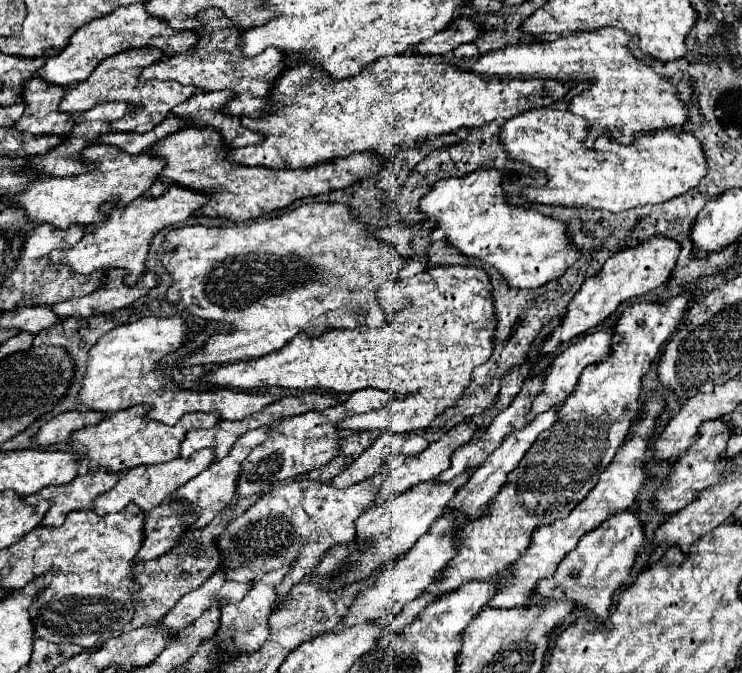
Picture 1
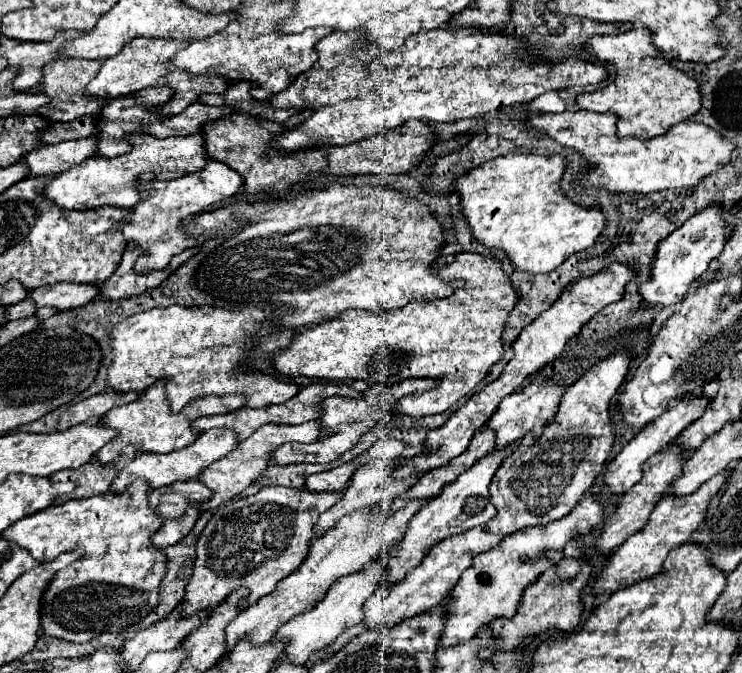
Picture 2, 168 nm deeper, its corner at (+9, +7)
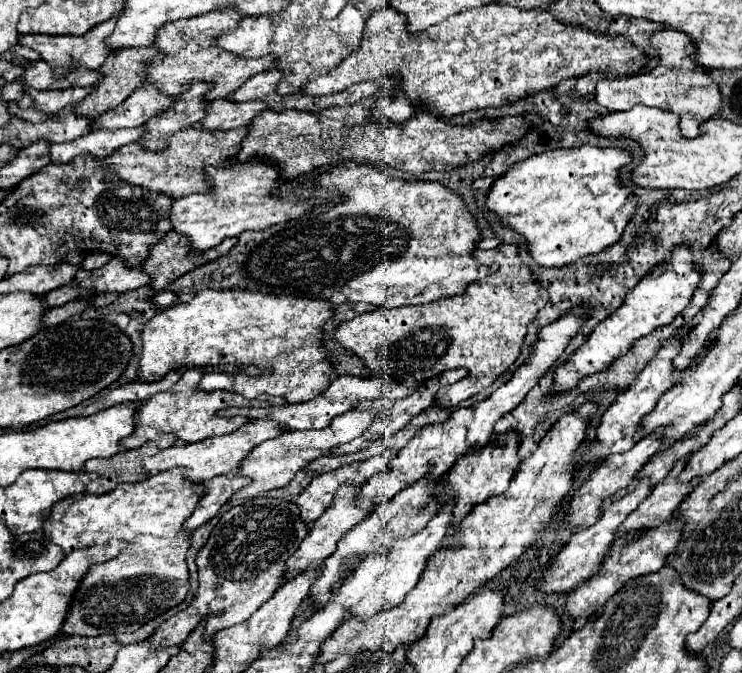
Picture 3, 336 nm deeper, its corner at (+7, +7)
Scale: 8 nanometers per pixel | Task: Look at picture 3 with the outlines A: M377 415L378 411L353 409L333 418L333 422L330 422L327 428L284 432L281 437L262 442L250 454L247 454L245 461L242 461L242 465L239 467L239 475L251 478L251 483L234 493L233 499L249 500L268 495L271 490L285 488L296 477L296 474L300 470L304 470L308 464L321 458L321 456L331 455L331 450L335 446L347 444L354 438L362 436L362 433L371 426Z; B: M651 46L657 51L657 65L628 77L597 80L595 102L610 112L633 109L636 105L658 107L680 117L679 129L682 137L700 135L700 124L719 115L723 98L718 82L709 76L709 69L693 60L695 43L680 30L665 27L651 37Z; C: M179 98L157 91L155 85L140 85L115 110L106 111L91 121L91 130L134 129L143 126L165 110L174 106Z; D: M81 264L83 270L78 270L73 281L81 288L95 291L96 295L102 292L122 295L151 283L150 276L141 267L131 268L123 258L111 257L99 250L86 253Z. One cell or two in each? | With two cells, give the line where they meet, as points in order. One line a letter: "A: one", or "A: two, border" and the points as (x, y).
A: one
B: one
C: one
D: two, border (112, 257), (100, 267), (89, 270), (83, 269)

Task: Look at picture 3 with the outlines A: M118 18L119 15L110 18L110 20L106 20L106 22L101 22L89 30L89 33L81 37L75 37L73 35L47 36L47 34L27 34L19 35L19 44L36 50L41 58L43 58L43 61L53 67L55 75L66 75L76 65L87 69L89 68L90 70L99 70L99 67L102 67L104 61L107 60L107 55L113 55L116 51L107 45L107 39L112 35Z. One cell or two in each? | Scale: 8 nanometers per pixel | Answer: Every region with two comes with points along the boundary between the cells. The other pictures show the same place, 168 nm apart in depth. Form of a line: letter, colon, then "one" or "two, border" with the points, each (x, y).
A: one

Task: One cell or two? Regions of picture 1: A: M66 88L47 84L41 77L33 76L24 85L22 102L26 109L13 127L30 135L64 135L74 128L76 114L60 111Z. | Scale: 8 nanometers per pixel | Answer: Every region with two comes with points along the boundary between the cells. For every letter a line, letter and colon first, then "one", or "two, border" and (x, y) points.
A: one

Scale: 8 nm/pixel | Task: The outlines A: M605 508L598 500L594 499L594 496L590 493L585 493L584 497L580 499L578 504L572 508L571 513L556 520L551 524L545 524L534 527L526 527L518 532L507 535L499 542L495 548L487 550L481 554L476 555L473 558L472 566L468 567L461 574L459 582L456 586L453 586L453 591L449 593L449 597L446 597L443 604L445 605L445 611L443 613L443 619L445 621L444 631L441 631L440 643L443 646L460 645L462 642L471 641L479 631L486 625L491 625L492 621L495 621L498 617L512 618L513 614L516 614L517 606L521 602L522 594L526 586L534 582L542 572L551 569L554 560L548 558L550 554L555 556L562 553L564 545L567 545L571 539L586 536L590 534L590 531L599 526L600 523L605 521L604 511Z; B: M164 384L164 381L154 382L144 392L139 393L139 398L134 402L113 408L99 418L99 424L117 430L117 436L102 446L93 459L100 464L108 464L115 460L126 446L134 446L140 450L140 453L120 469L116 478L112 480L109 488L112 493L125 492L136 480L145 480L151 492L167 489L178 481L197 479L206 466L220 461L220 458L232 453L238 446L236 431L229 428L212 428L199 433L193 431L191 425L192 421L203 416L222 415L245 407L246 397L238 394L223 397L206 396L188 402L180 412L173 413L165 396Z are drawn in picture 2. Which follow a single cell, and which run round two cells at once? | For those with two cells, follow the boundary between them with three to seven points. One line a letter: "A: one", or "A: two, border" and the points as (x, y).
A: one
B: two, border (199, 433), (193, 441), (180, 449), (167, 453), (140, 453)

